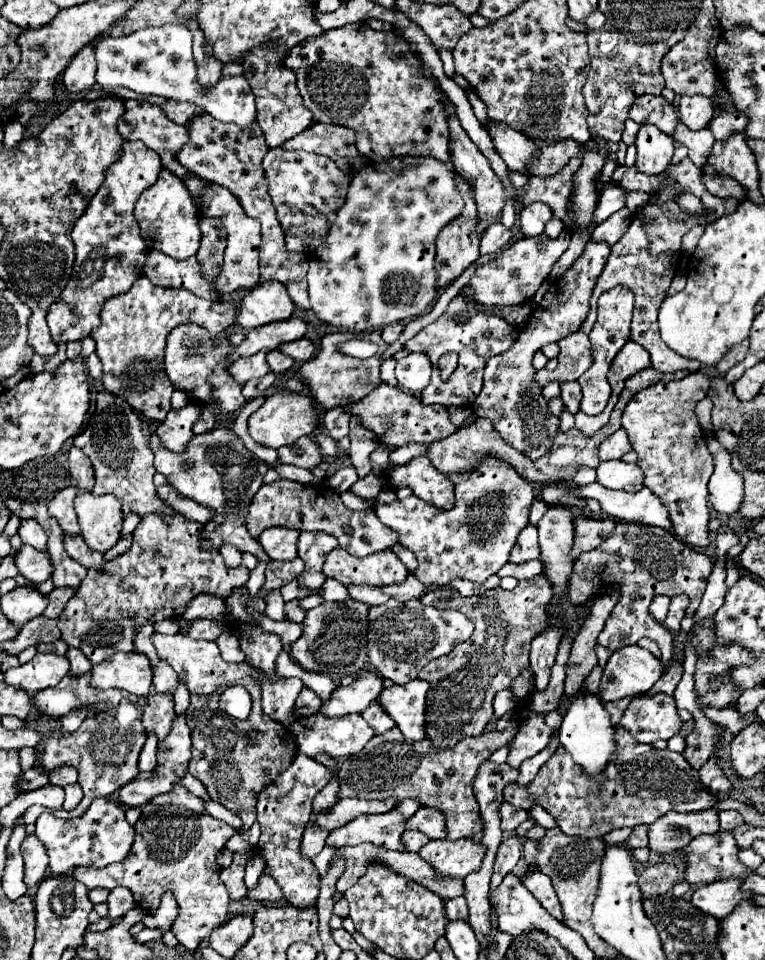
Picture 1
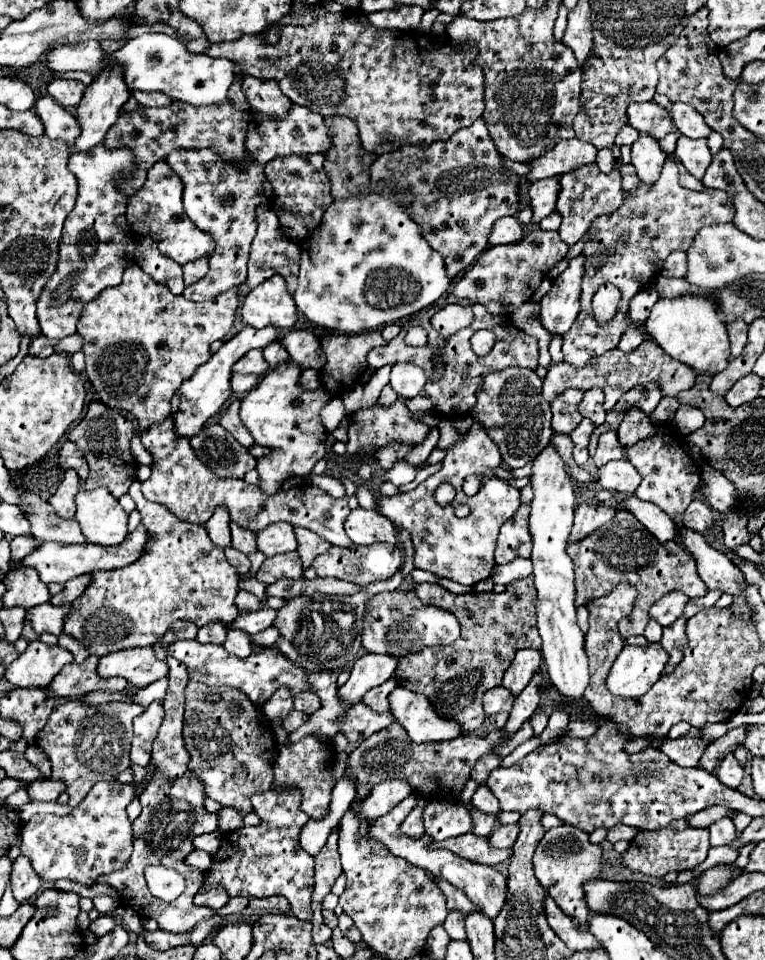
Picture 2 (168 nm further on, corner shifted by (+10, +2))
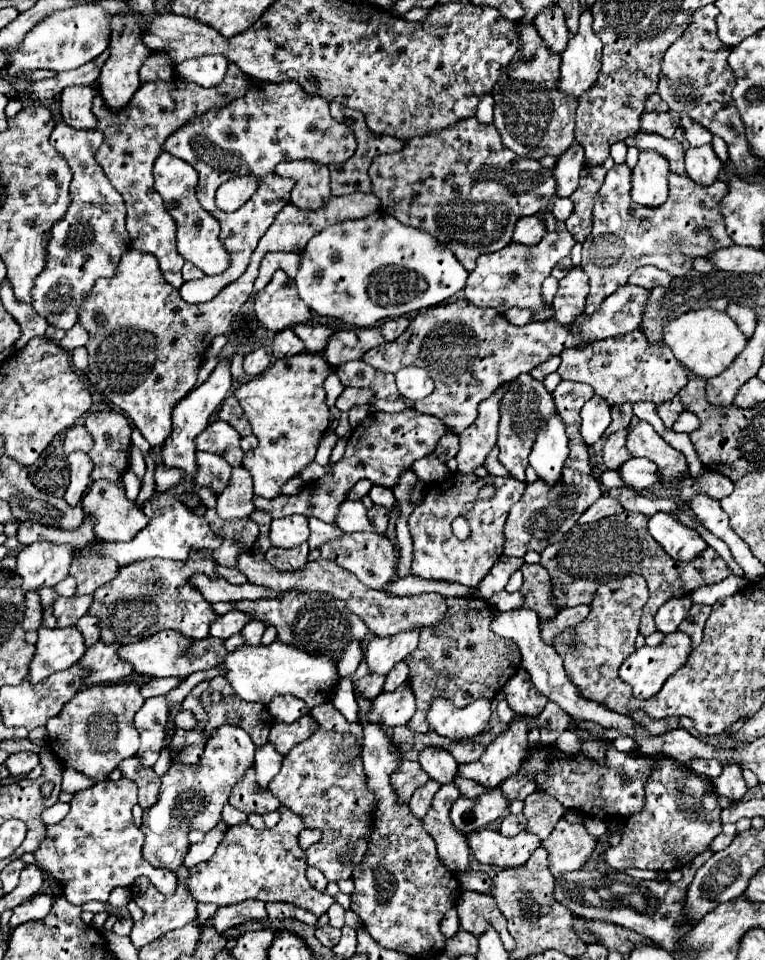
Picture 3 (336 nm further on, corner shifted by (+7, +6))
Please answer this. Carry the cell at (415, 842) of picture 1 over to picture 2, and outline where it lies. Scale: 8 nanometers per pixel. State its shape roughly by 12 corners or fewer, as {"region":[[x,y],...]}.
{"region":[[418,797],[418,805],[400,825],[410,839],[424,835],[422,809],[426,799]]}

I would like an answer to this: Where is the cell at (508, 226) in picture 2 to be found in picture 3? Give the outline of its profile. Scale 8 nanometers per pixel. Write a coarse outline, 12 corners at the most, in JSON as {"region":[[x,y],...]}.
{"region":[[537,215],[517,221],[513,241],[537,245],[545,235]]}

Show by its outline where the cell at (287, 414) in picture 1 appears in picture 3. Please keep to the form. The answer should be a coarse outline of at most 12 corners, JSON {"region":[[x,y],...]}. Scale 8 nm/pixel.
{"region":[[321,355],[275,361],[235,389],[259,445],[255,495],[275,499],[329,427]]}

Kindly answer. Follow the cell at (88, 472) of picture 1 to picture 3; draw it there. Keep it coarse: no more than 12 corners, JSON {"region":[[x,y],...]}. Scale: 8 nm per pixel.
{"region":[[79,423],[65,435],[65,453],[89,453],[93,439]]}

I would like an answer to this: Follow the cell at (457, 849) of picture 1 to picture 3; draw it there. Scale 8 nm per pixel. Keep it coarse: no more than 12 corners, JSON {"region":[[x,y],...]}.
{"region":[[485,829],[467,837],[479,863],[521,867],[541,847],[533,833],[503,837]]}

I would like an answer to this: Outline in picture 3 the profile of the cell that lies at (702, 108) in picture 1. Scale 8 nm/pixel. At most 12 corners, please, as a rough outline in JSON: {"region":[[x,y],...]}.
{"region":[[687,115],[681,117],[689,147],[711,143],[705,127]]}

